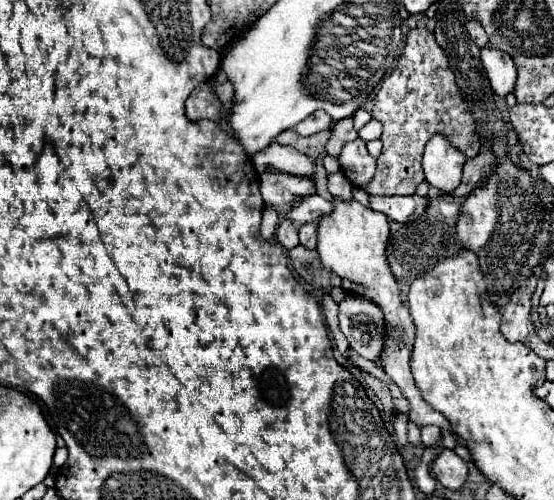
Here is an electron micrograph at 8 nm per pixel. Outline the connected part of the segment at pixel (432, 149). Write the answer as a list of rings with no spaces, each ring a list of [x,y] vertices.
[[[433,135],[425,145],[425,181],[445,195],[451,195],[459,187],[463,163],[463,155],[459,155],[459,151],[455,151],[455,147],[451,147],[451,143],[443,135]]]

